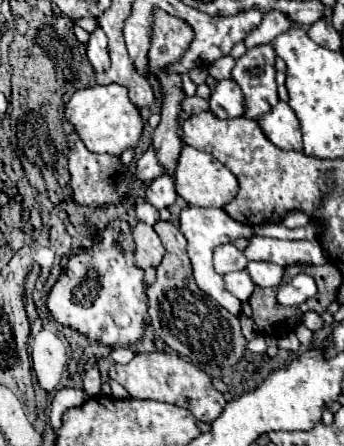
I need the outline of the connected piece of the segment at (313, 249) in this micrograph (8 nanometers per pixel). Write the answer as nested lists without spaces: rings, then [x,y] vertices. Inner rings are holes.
[[[258,235],[250,237],[244,255],[250,261],[272,261],[282,267],[292,265],[296,261],[308,265],[328,263],[328,255],[322,249],[320,241],[280,241],[280,239],[258,237]]]

